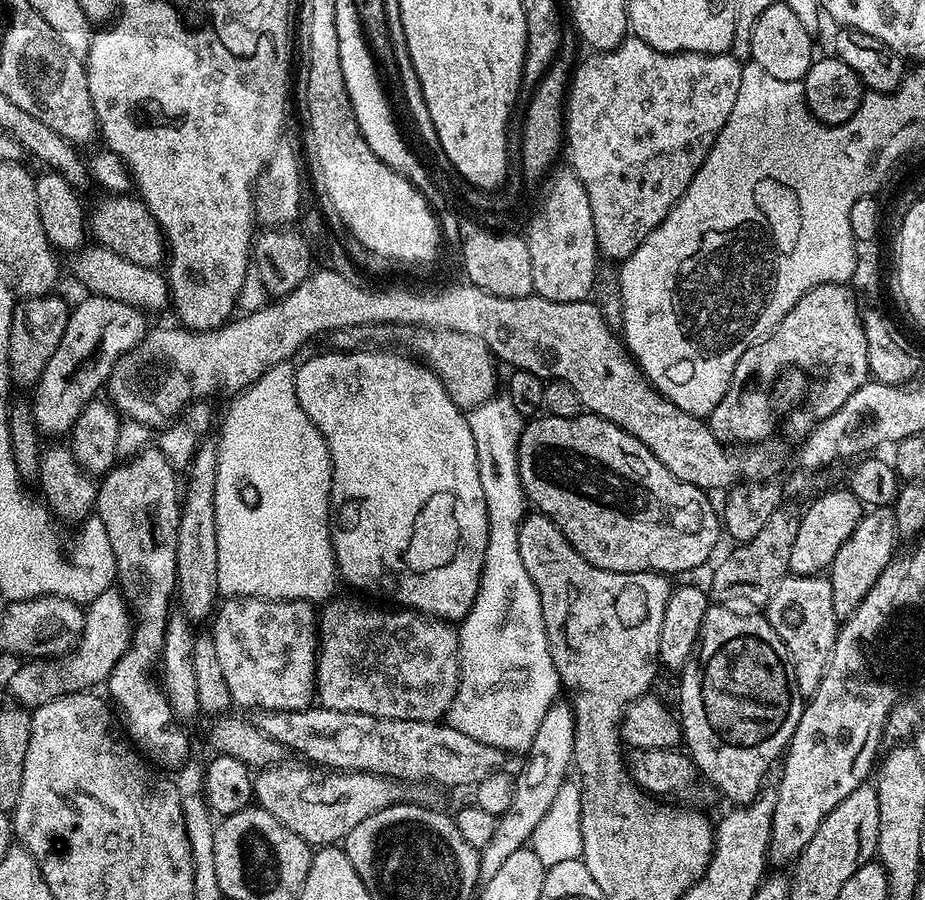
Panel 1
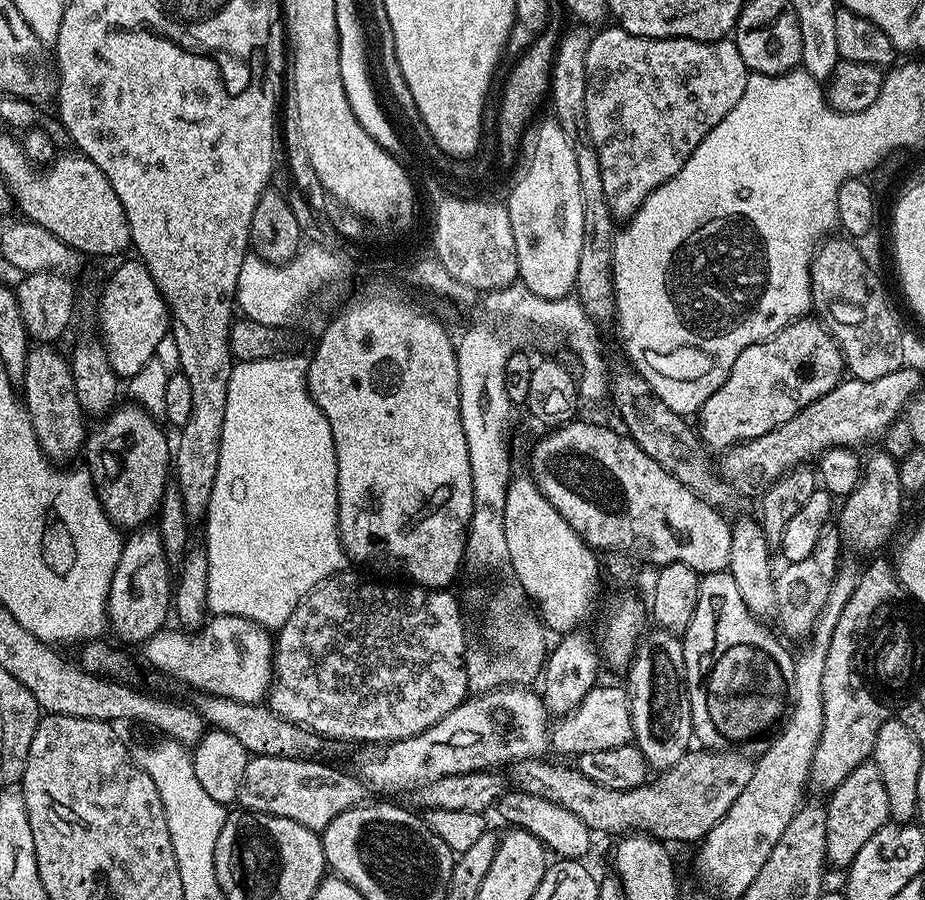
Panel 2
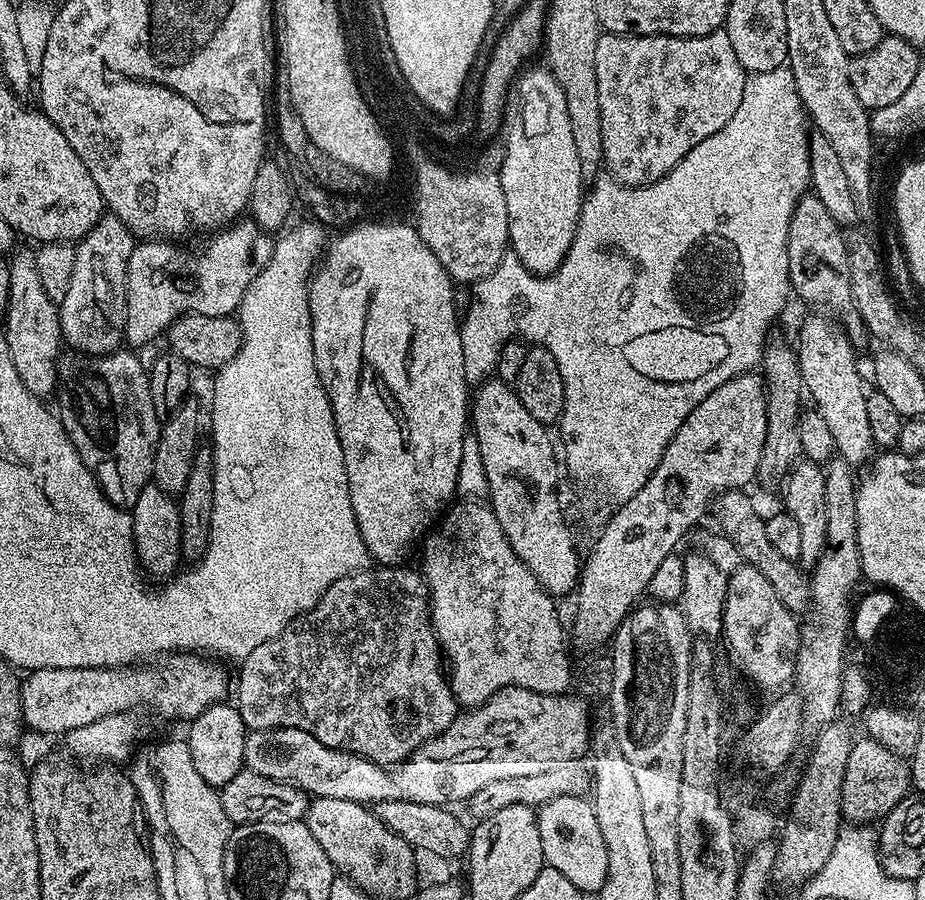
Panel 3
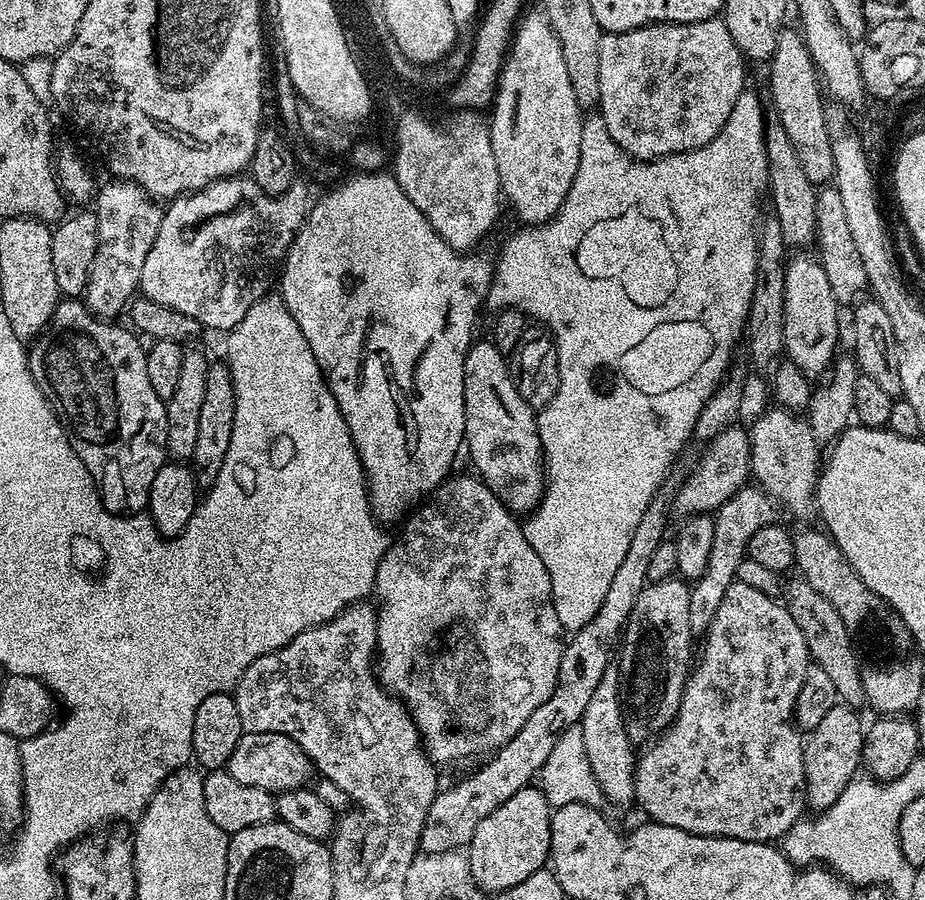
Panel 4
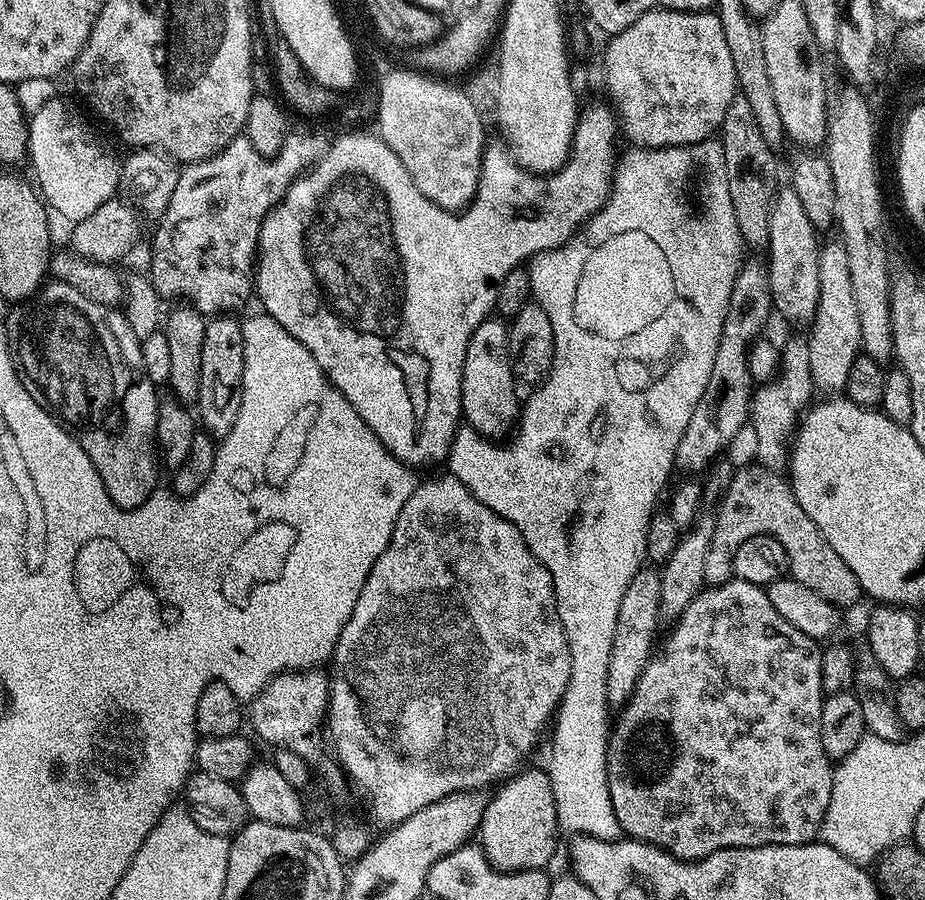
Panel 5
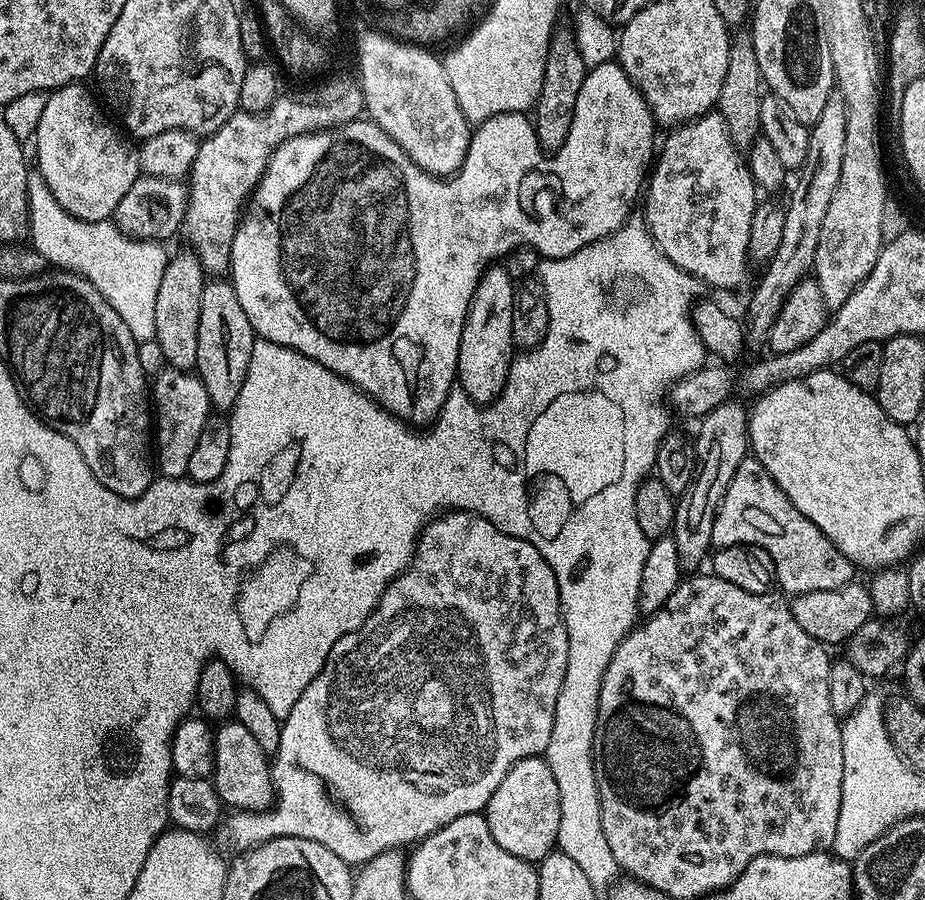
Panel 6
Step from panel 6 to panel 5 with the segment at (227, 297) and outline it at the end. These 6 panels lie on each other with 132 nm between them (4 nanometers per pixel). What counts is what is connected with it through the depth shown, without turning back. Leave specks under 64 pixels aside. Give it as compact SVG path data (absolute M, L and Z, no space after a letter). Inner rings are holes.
M221 314L206 323L206 338L202 338L202 386L198 390L196 404L200 408L198 420L203 431L213 438L230 434L234 422L238 422L238 410L242 410L242 374L244 373L244 347L242 346L241 321L232 314Z

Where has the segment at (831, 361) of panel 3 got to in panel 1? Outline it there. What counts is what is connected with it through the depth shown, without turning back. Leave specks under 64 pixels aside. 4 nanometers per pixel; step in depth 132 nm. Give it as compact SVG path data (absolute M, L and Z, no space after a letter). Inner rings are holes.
M891 507L872 508L861 515L858 526L854 526L850 538L842 542L842 550L834 554L834 562L826 572L834 598L834 614L838 618L846 618L851 612L858 610L870 586L878 582L878 574L882 574L893 556L897 555L896 544L898 545L896 519Z

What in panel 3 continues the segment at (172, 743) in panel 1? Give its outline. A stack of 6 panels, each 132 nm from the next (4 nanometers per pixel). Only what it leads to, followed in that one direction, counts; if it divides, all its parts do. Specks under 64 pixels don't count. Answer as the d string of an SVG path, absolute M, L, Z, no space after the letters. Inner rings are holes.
M68 350L61 355L56 369L56 391L54 400L60 403L58 407L58 415L62 426L66 430L66 434L70 438L70 442L78 450L80 460L87 468L90 469L92 475L96 478L96 483L100 486L100 491L111 502L115 508L130 510L134 506L134 502L138 502L138 494L142 494L142 490L150 483L152 478L152 467L154 466L154 450L158 446L158 438L160 437L161 417L157 416L154 410L154 398L150 398L150 382L148 381L148 369L142 366L139 355L135 351L124 352L125 350L117 350L106 354L105 356L88 356L85 352Z

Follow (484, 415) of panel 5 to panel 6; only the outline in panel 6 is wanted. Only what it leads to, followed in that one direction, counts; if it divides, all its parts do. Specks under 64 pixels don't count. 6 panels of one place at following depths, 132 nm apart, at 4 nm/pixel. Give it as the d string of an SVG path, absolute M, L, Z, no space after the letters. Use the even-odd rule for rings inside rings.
M503 266L489 267L479 279L462 326L456 379L462 391L471 398L473 405L483 406L500 397L514 359L510 314L514 310L516 290L514 281L508 277Z

